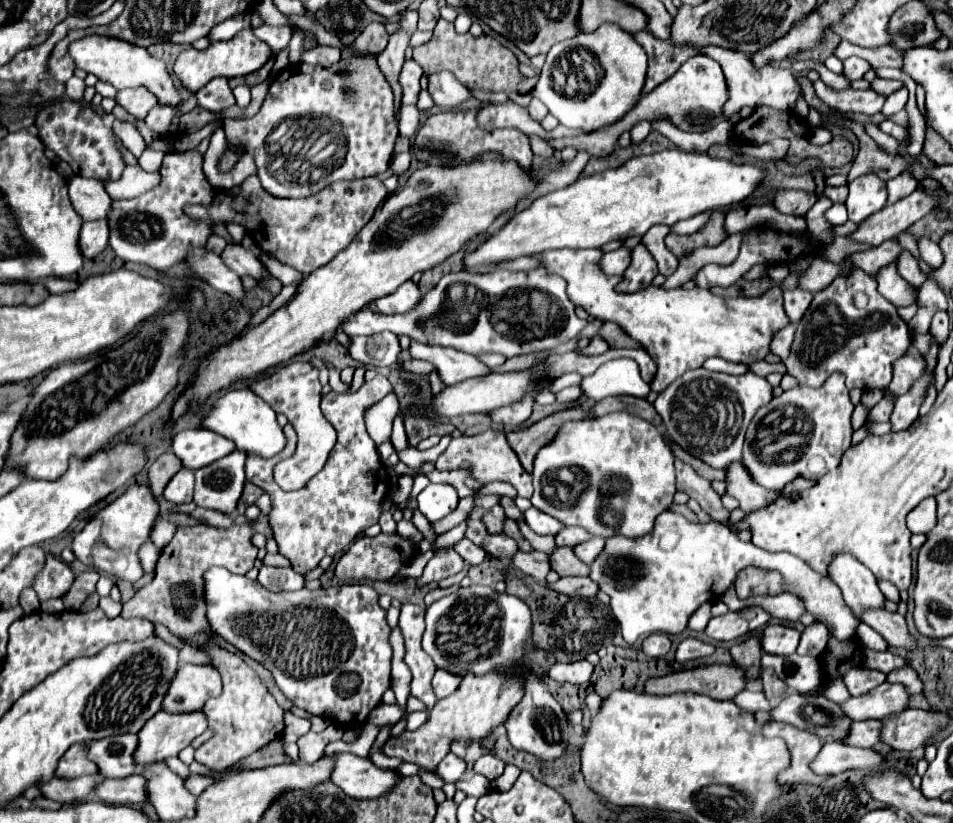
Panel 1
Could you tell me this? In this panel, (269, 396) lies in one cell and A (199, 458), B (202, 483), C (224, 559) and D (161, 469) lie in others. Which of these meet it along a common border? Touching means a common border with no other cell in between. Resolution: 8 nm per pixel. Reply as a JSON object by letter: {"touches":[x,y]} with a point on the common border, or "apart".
{"A":"apart","B":"apart","C":"apart","D":"apart"}

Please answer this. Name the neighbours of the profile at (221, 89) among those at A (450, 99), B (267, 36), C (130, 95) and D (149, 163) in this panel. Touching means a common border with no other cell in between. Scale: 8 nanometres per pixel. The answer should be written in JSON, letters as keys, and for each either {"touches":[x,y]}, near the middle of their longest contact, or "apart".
{"A":"apart","B":"apart","C":"apart","D":"apart"}

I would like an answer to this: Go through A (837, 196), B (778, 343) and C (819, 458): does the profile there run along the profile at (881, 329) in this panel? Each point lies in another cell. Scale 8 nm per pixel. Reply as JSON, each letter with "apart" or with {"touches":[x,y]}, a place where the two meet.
{"A":"apart","B":{"touches":[791,343]},"C":{"touches":[825,381]}}

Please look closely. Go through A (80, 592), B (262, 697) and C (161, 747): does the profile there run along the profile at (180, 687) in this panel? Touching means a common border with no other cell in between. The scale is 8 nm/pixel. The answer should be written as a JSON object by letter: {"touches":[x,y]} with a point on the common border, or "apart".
{"A":"apart","B":{"touches":[221,685]},"C":{"touches":[181,712]}}

